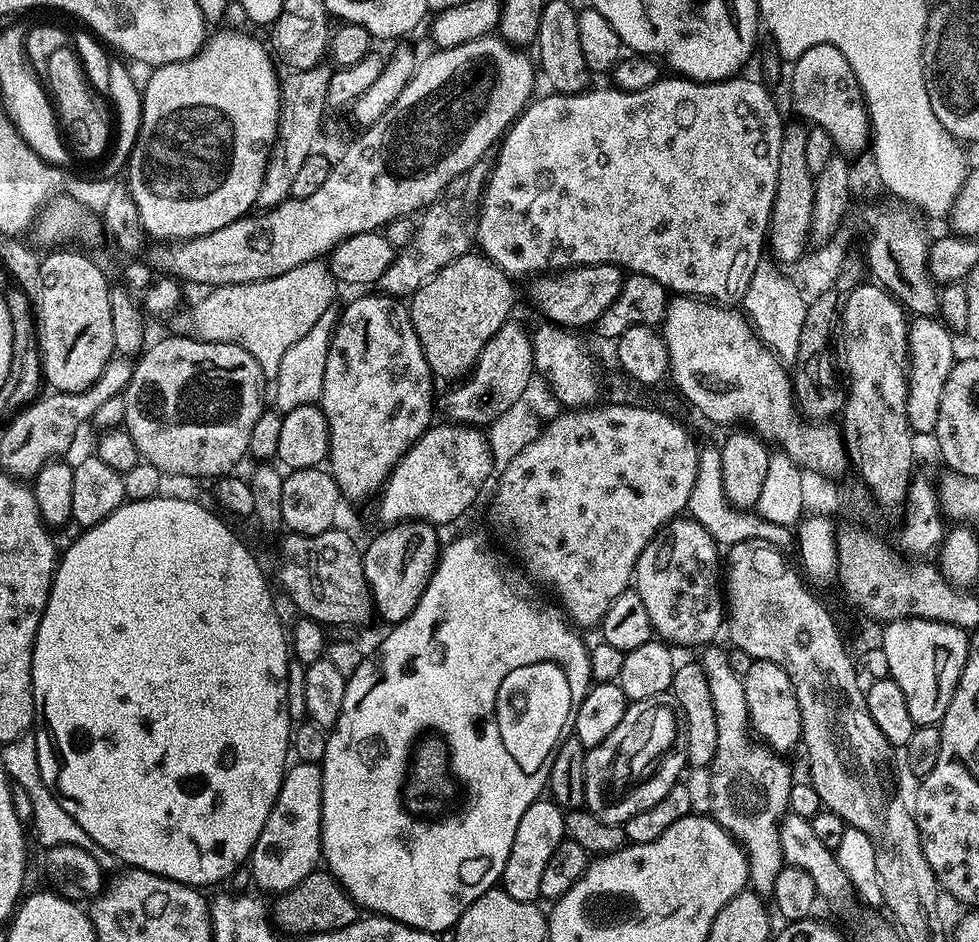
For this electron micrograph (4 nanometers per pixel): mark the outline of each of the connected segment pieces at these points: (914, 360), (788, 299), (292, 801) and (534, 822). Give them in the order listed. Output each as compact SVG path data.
M916 316L908 325L908 352L910 363L906 368L908 397L904 413L908 416L908 426L913 433L935 433L938 422L938 402L942 398L942 386L950 374L954 363L952 356L953 333L939 319L930 316Z
M762 258L758 262L754 278L750 278L750 286L742 298L742 308L761 341L783 361L792 362L798 354L799 334L802 331L802 322L805 321L809 301L800 293L798 285L791 284L780 273L781 265L775 259L769 259Z
M296 762L285 771L270 818L266 818L266 826L252 847L252 880L258 887L271 894L283 894L317 871L322 860L320 803L323 785L324 773L320 764Z
M541 798L528 807L526 814L522 814L518 822L518 830L514 834L514 846L510 846L510 858L506 858L502 877L502 887L506 894L510 894L510 898L532 902L540 896L542 870L546 870L550 854L554 854L554 850L565 836L566 816L555 800Z

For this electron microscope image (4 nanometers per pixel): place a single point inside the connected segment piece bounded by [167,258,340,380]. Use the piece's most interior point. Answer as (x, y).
(265, 318)

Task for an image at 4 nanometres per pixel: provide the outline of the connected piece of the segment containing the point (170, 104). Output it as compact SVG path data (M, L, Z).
M220 32L213 40L211 37L205 43L197 56L191 56L189 60L177 64L163 64L151 73L153 76L149 78L148 85L145 83L142 88L144 109L140 123L140 139L136 142L130 161L130 172L136 176L130 177L126 185L127 191L138 206L140 227L145 233L162 236L165 240L210 234L214 230L222 230L222 226L230 226L230 222L242 219L255 209L252 207L257 207L264 185L264 172L267 171L274 152L282 119L282 84L279 79L276 81L276 68L272 65L272 60L274 62L269 45L267 48L258 37L251 36L248 32Z

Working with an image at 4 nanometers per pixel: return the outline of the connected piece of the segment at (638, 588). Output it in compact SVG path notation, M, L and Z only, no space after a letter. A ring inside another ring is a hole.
M676 518L667 525L669 548L650 546L642 550L634 573L634 590L650 614L653 633L669 645L708 646L726 620L722 588L722 552L716 540L693 518Z

